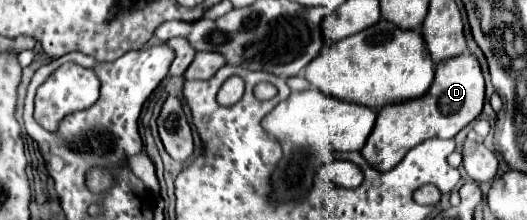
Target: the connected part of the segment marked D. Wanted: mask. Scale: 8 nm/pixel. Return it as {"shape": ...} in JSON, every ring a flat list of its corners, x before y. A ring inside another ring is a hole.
{"shape":[[464,52,458,58,448,58,436,66,434,84,424,96,398,104,386,104,378,110,374,130,362,148,362,156,372,168,386,172,394,168,406,156,406,152,420,142,428,138,454,138,464,126,480,116,484,106,484,92,486,84,482,68,474,54]]}

